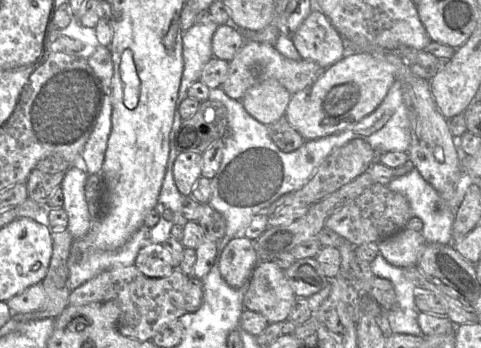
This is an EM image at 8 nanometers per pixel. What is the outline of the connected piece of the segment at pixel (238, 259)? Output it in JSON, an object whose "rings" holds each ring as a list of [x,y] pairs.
{"rings":[[[236,236],[221,253],[219,270],[225,282],[233,288],[241,288],[258,264],[254,241],[245,236]]]}

